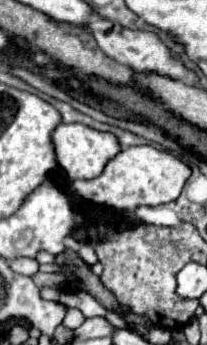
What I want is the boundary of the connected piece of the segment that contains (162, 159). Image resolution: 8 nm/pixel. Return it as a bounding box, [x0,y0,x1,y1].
[69,145,191,211]

